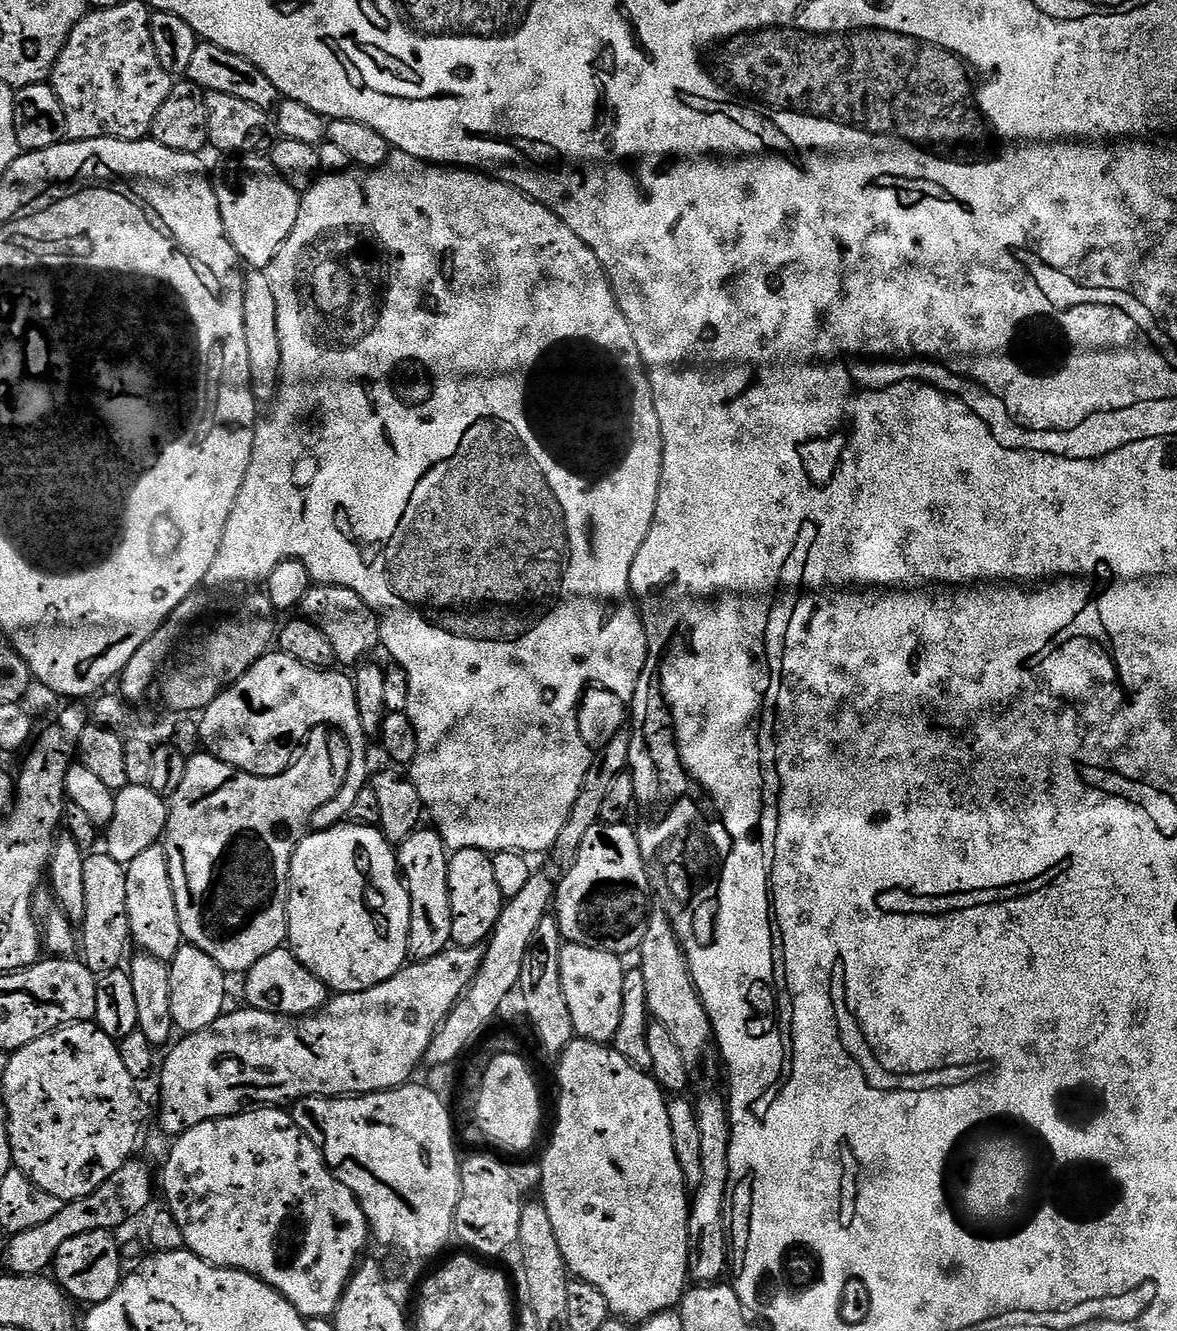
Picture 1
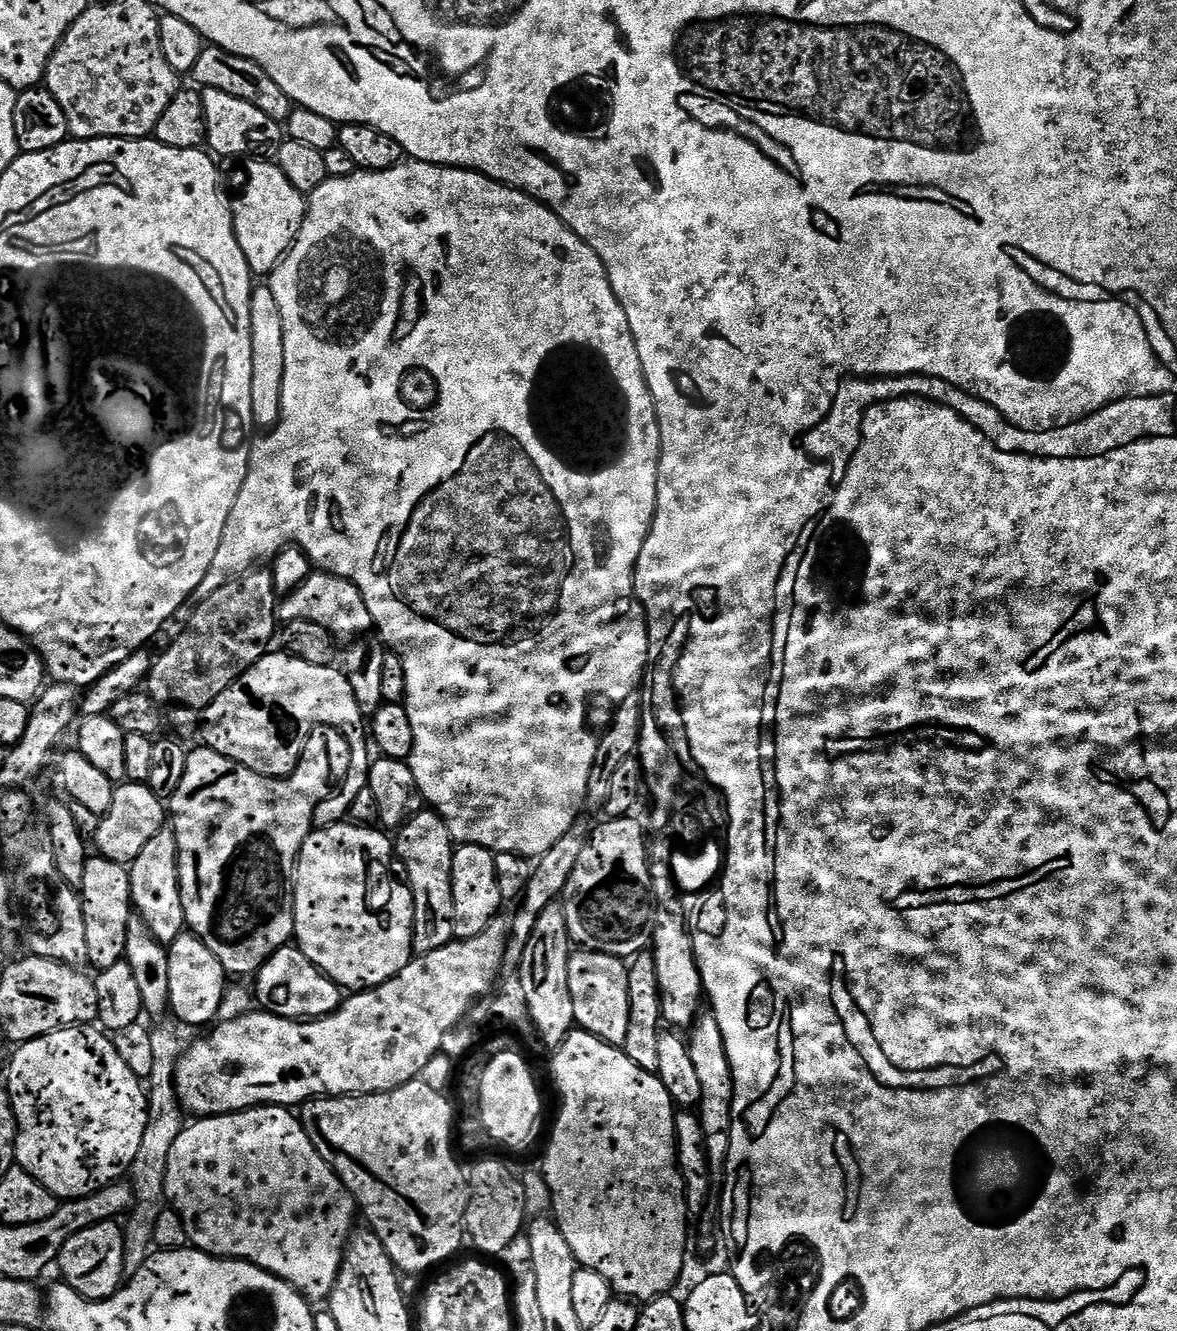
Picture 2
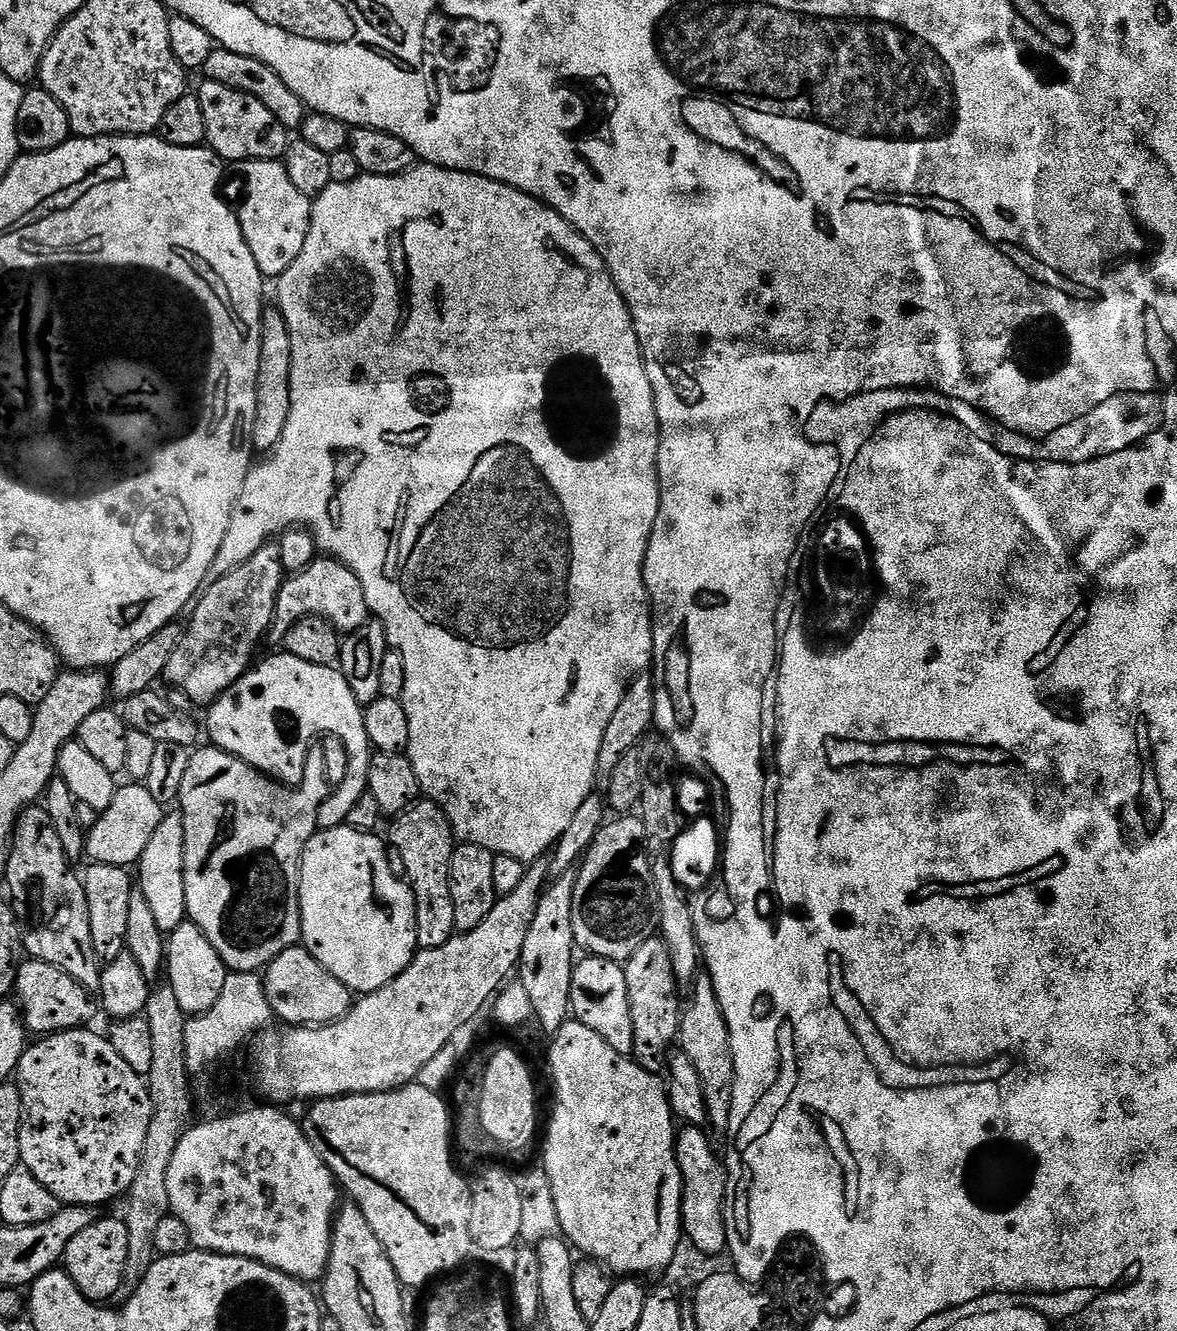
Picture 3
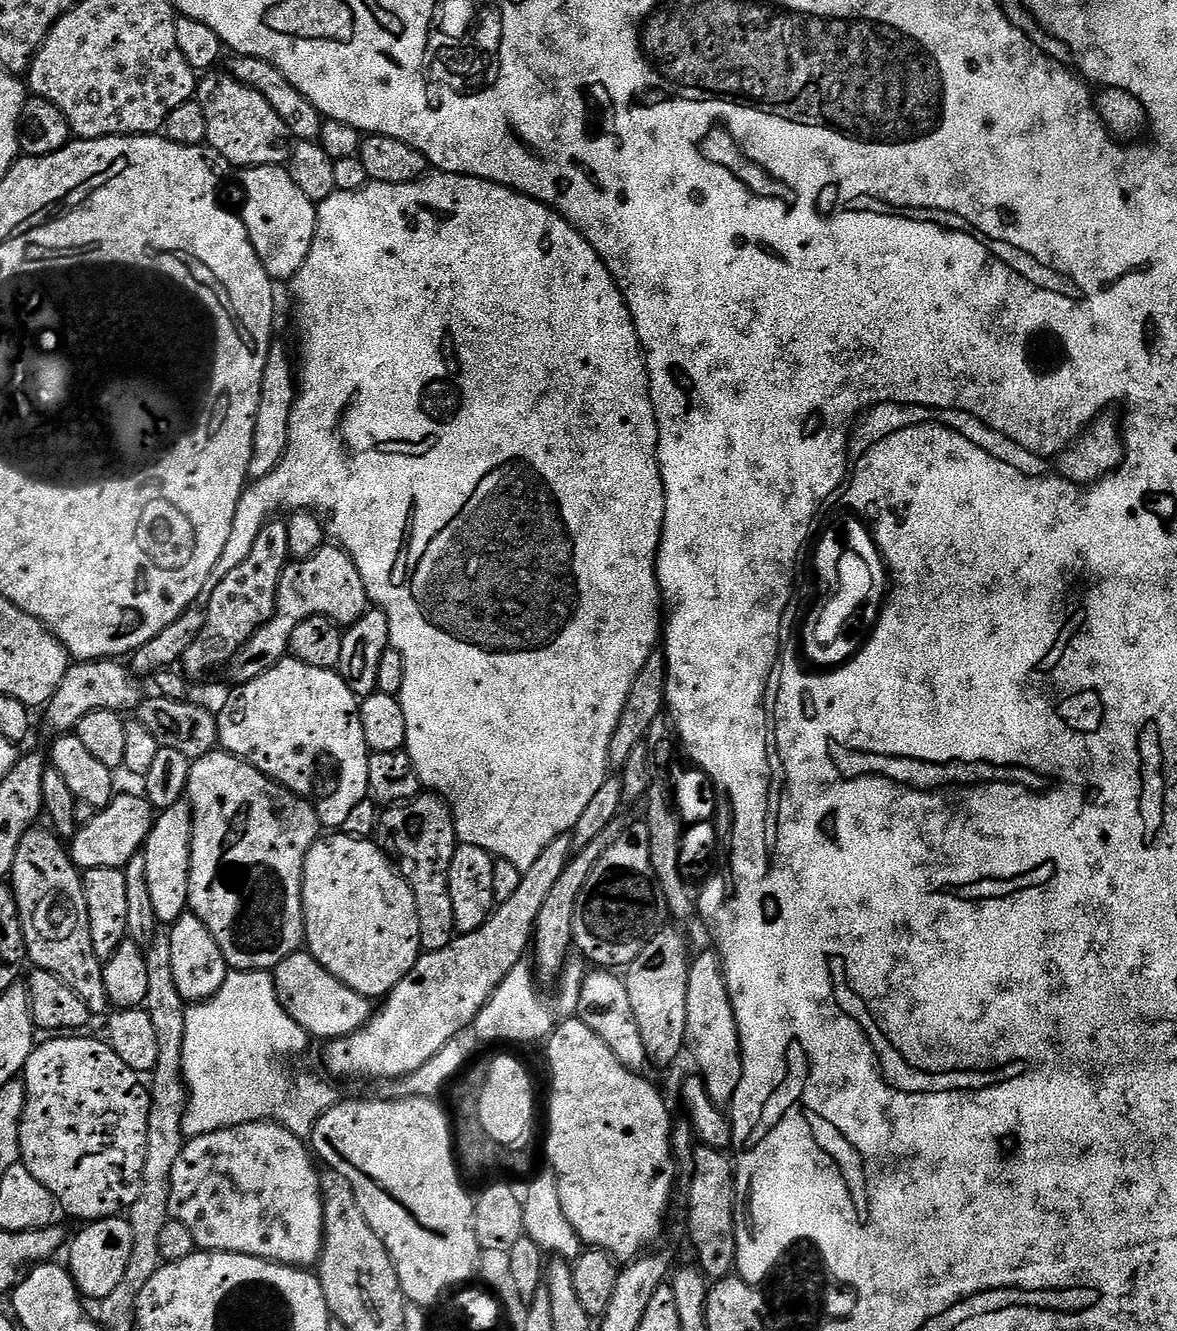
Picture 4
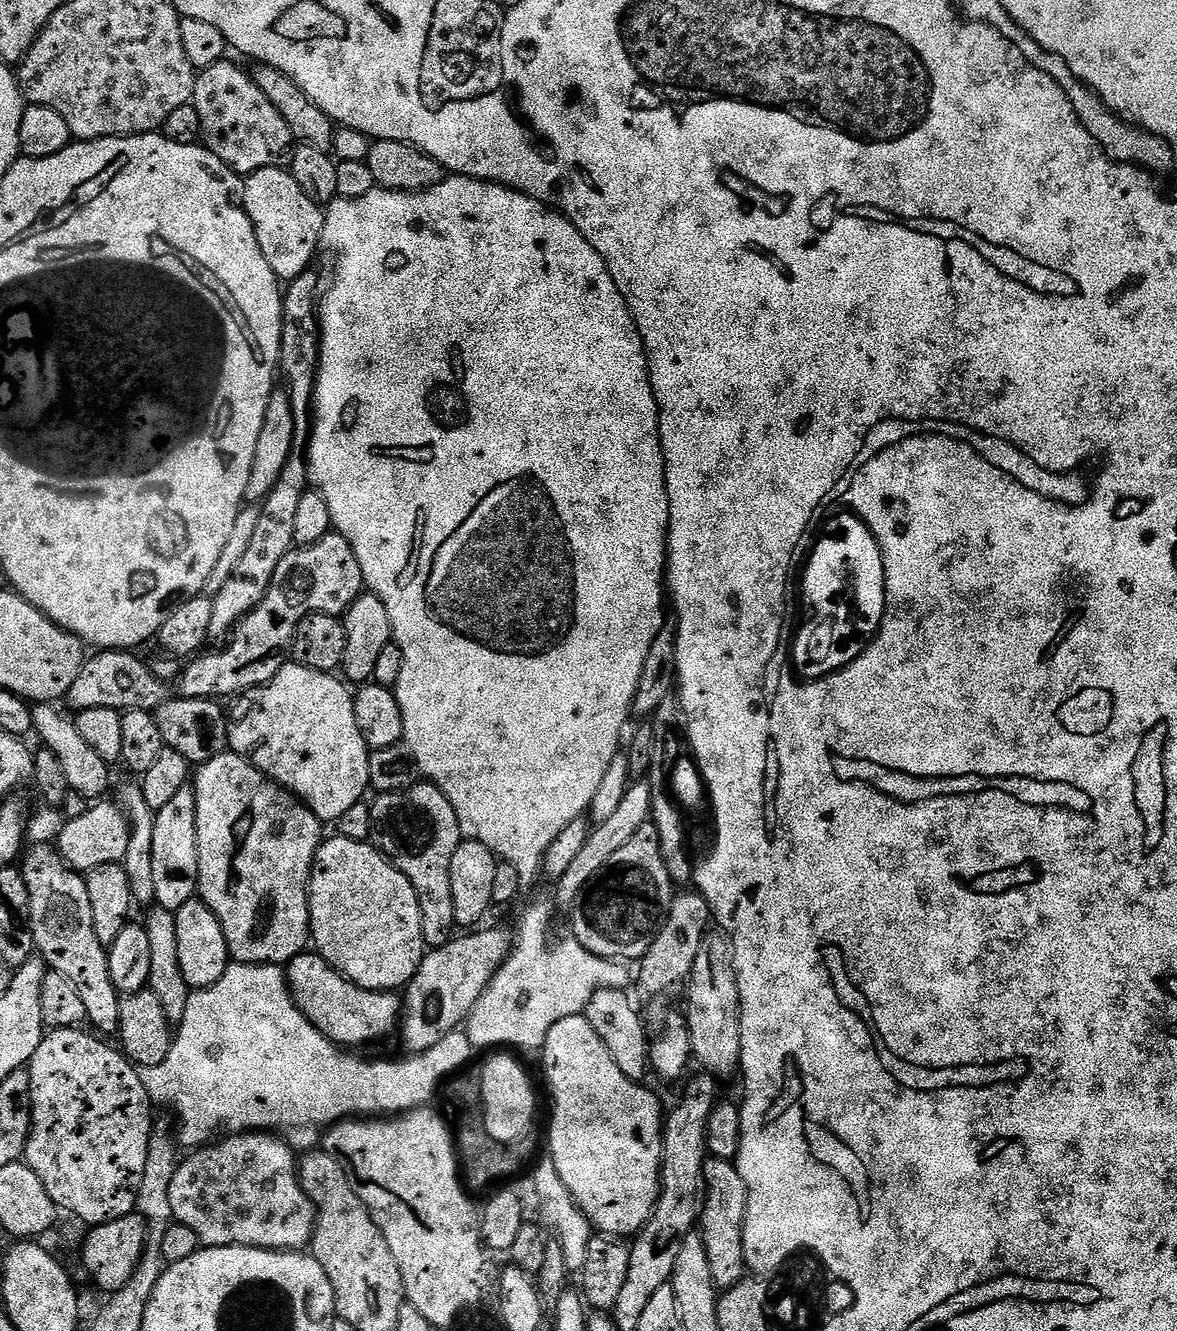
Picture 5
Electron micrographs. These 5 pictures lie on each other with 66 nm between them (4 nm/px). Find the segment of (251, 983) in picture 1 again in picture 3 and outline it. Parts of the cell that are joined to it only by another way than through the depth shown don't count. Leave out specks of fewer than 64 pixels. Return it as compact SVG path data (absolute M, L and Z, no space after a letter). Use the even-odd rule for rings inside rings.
M303 946L282 950L278 958L269 962L262 979L273 1017L288 1026L333 1024L335 1020L341 1020L354 1003L354 993L342 986L330 970L318 966L316 959Z

